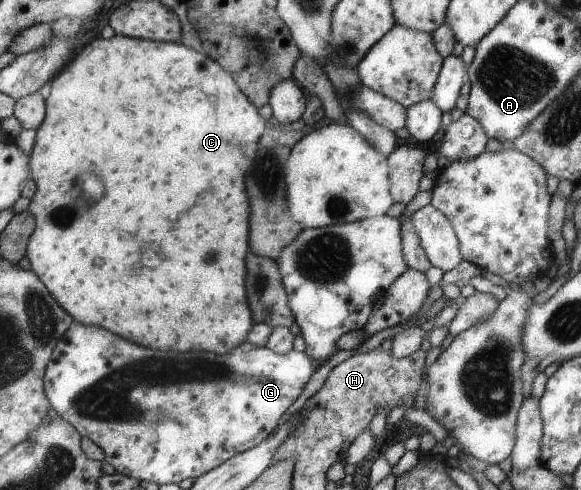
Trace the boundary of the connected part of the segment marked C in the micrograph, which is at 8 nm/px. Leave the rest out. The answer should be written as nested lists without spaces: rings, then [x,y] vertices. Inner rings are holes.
[[[118,34],[111,39],[99,38],[85,45],[50,84],[51,90],[46,100],[47,116],[36,132],[36,142],[31,152],[31,177],[37,183],[37,190],[28,207],[36,216],[37,229],[30,238],[26,256],[30,259],[32,270],[44,280],[52,295],[78,324],[92,323],[98,327],[106,327],[114,333],[124,335],[126,339],[140,341],[140,345],[144,347],[164,351],[194,349],[214,351],[222,355],[236,353],[256,325],[246,293],[246,255],[250,249],[250,197],[246,191],[246,173],[256,159],[260,137],[268,126],[267,120],[262,119],[262,115],[258,113],[259,107],[243,92],[234,76],[203,51],[196,51],[181,41],[148,41]],[[100,177],[108,183],[108,199],[104,199],[106,207],[88,207],[92,199],[98,201],[104,195],[104,181]],[[80,183],[92,199],[84,199]],[[124,233],[134,235],[134,241],[130,241],[130,245],[124,245]]]

